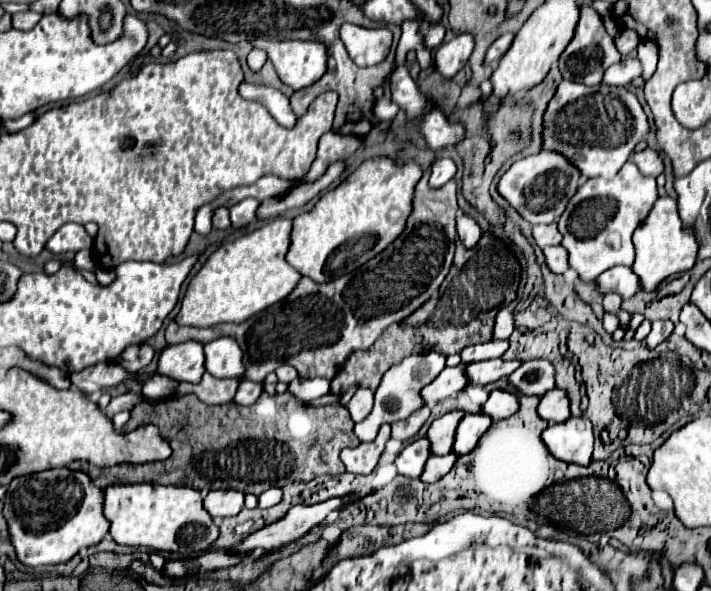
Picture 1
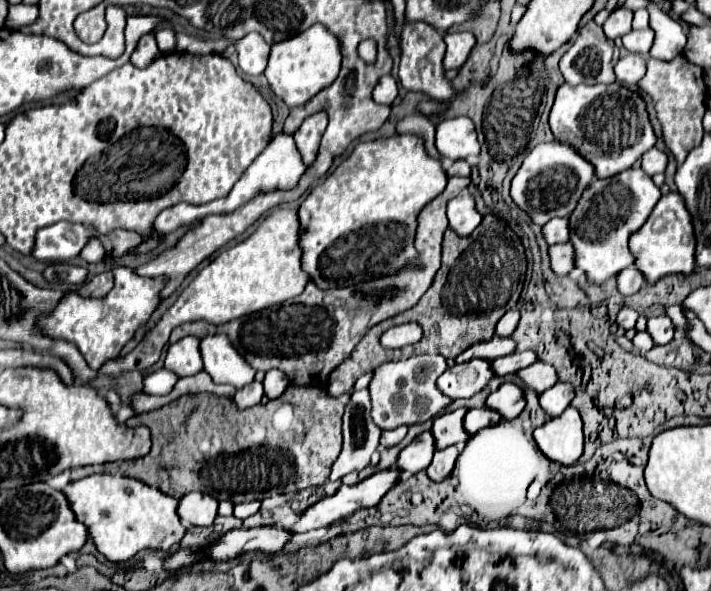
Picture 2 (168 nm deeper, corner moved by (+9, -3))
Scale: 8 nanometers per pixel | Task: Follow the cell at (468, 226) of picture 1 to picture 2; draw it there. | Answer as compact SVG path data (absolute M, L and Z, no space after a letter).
M467 192L467 194L455 196L455 198L449 200L447 218L449 218L449 226L459 236L469 236L481 224L483 216L477 212L473 196Z

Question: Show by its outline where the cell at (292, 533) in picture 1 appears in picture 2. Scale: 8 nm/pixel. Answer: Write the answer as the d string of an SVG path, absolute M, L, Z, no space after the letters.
M387 468L387 470L375 472L373 476L365 478L363 482L357 482L357 484L353 484L353 486L341 484L341 488L337 490L337 494L333 494L333 496L329 496L329 498L323 498L323 500L319 500L317 504L313 504L309 510L305 510L303 516L301 516L301 520L299 520L295 526L291 526L289 530L291 530L293 534L309 532L309 530L315 530L315 528L333 524L333 522L341 520L343 516L353 514L357 508L371 508L371 506L377 506L379 500L397 484L397 480L399 480L399 470L397 470L397 468Z

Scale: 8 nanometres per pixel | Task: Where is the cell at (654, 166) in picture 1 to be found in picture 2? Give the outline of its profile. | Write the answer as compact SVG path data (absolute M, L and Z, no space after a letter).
M651 148L651 150L643 156L641 164L643 164L643 170L645 170L649 176L655 176L655 174L659 174L659 172L665 172L665 168L667 168L667 154L661 152L661 150L657 150L657 148Z

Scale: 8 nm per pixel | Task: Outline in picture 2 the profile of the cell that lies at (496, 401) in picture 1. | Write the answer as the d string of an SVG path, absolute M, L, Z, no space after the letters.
M505 382L505 384L501 384L499 390L495 390L495 392L489 394L487 406L493 408L493 410L497 410L505 420L517 418L517 414L521 414L523 408L525 408L523 390L517 384Z

